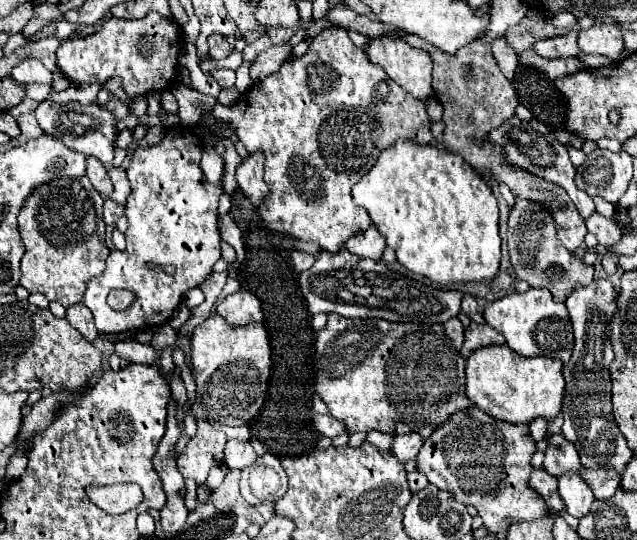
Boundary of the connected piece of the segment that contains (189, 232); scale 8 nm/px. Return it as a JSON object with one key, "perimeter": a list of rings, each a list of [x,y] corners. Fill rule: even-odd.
{"perimeter":[[[175,125],[173,129],[167,129],[161,143],[135,151],[133,161],[127,167],[127,179],[131,183],[131,195],[125,203],[125,217],[129,221],[129,229],[125,233],[127,249],[113,251],[109,255],[103,275],[93,277],[89,281],[83,297],[83,303],[91,309],[95,317],[95,325],[99,333],[125,333],[131,329],[139,329],[143,325],[163,325],[171,317],[173,309],[181,303],[183,293],[193,287],[199,287],[211,275],[213,265],[221,259],[221,233],[217,227],[217,203],[219,203],[221,189],[205,181],[199,169],[201,151],[203,145],[199,137],[183,125]],[[147,263],[157,263],[161,267],[173,265],[175,273],[165,275],[163,271],[147,269]],[[111,289],[131,289],[137,301],[133,303],[131,309],[117,313],[105,303],[105,291]]]}

